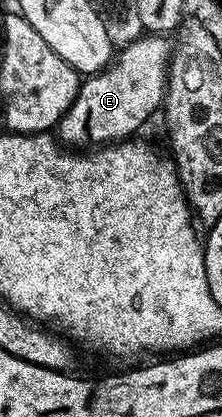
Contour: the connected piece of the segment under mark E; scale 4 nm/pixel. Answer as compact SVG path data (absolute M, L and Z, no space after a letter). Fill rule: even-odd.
M165 37L145 38L149 39L137 39L134 43L127 44L122 51L120 48L105 70L88 76L78 86L75 101L55 128L62 144L73 149L85 149L90 145L125 141L136 136L133 134L156 111L158 114L165 98L171 43Z

